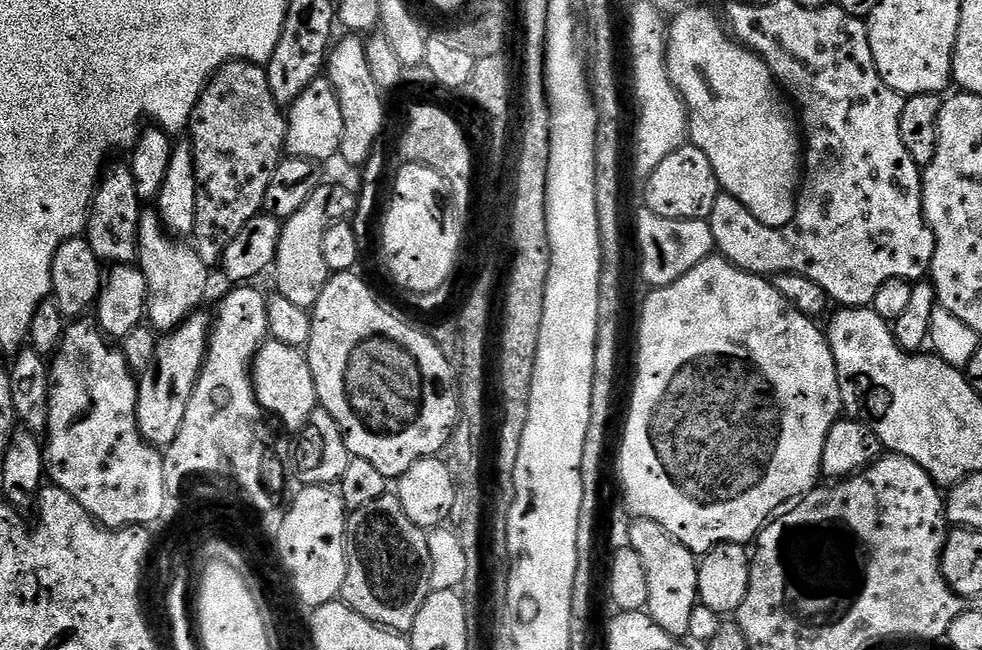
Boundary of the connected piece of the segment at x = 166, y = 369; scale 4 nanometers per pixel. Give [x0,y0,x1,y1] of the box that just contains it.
[136,310,212,450]

